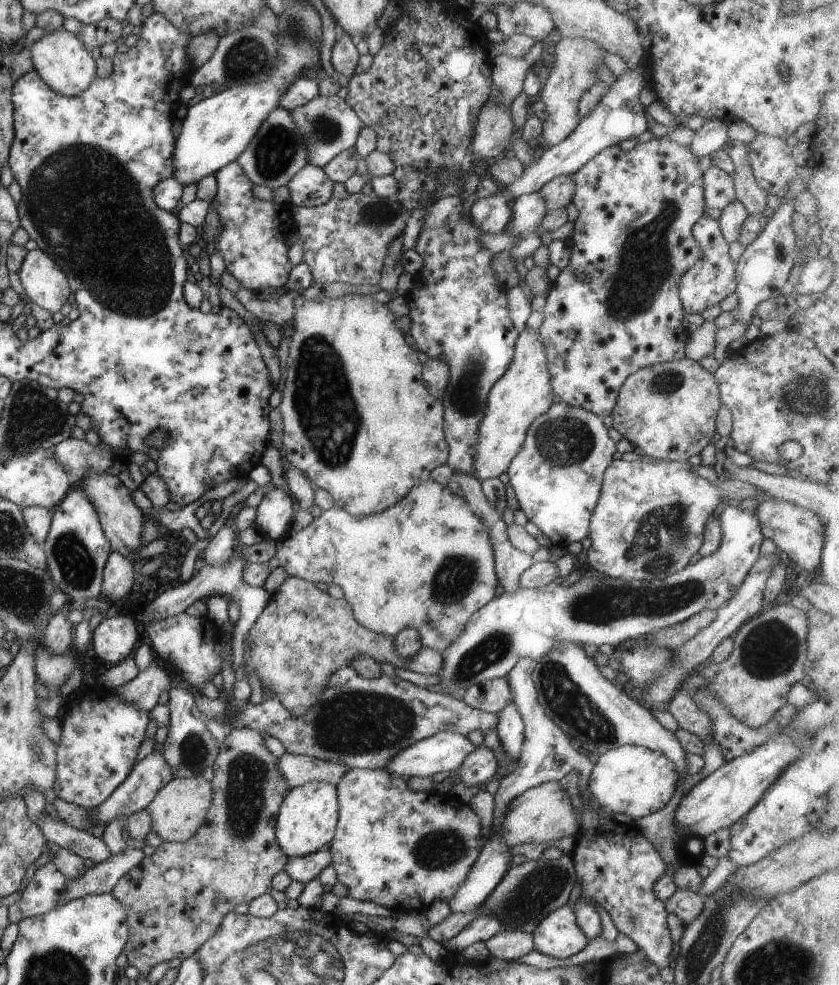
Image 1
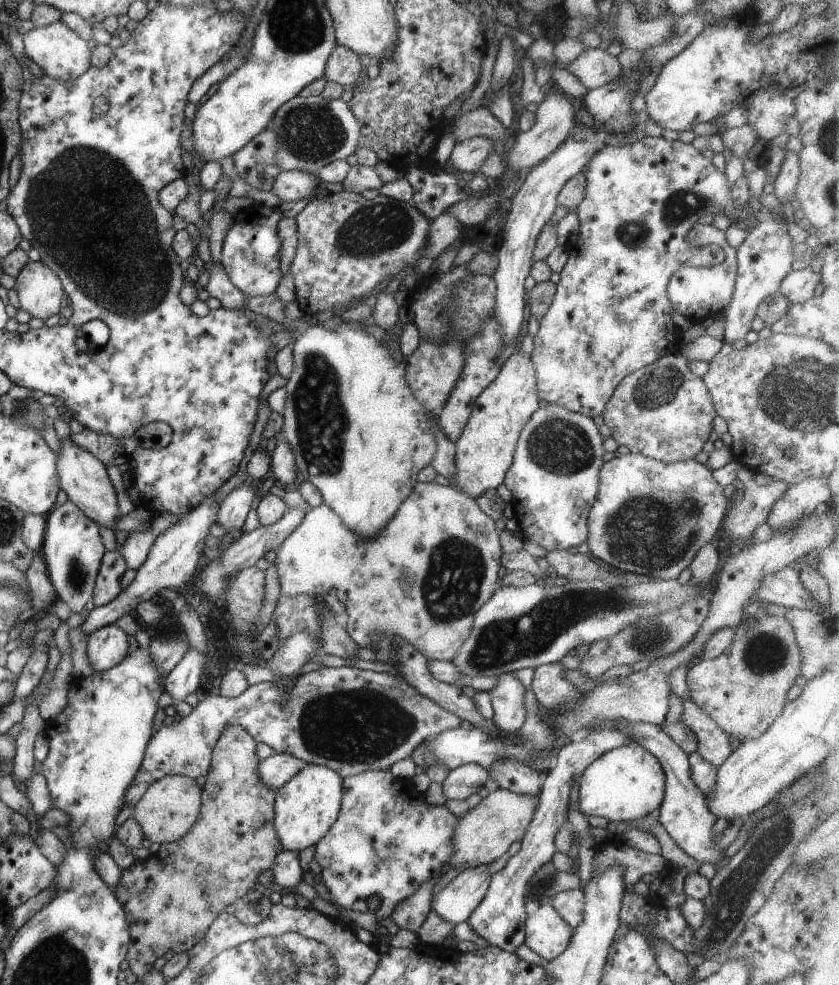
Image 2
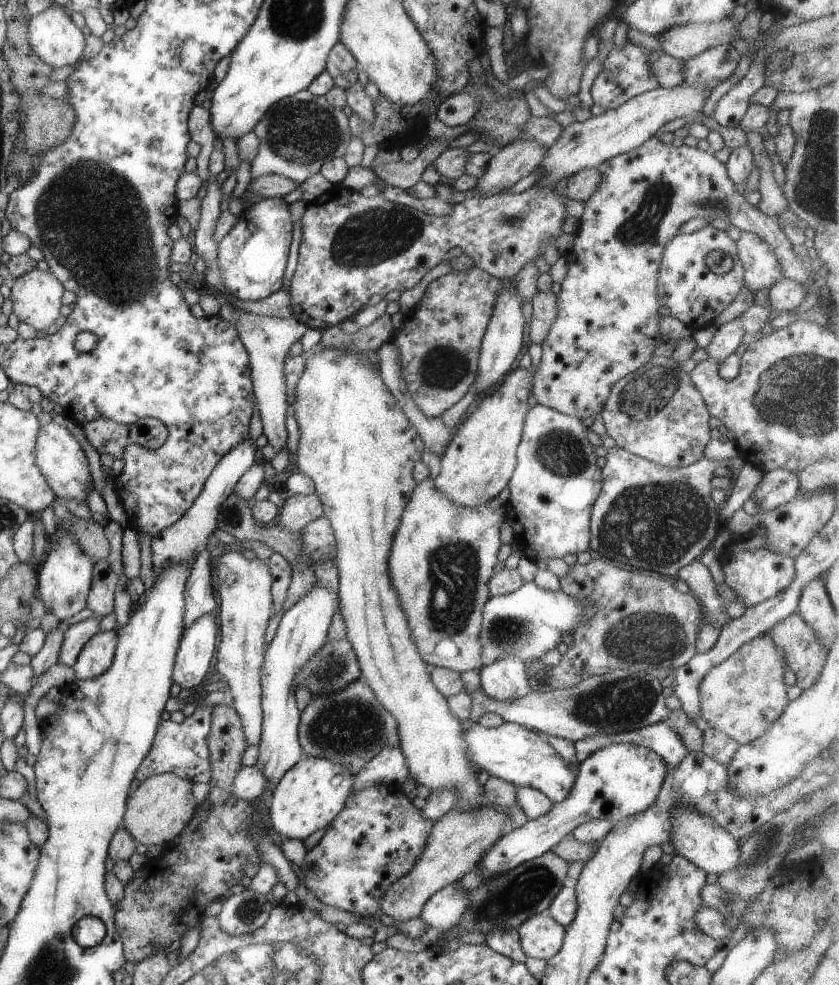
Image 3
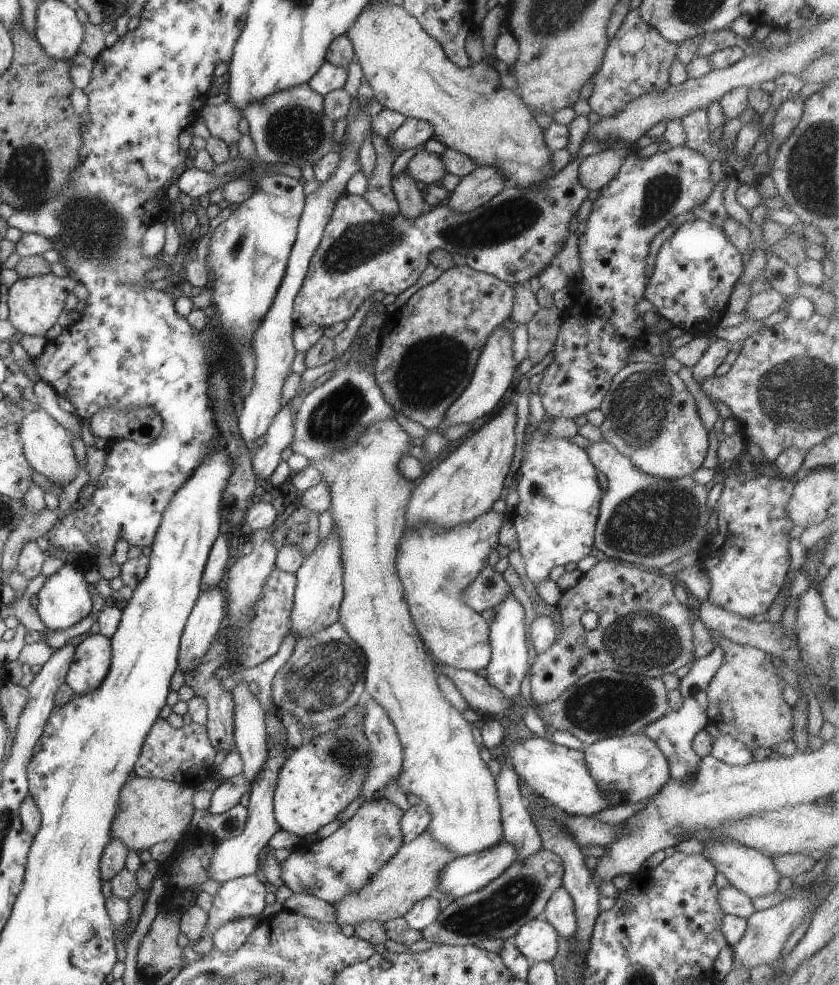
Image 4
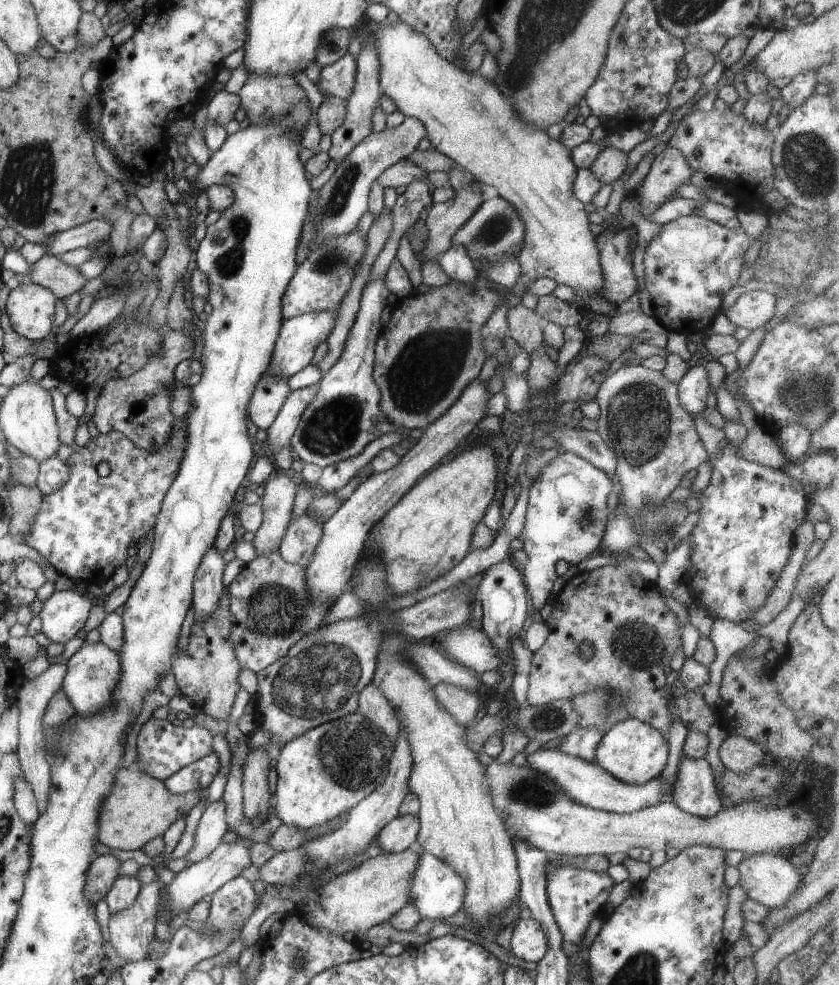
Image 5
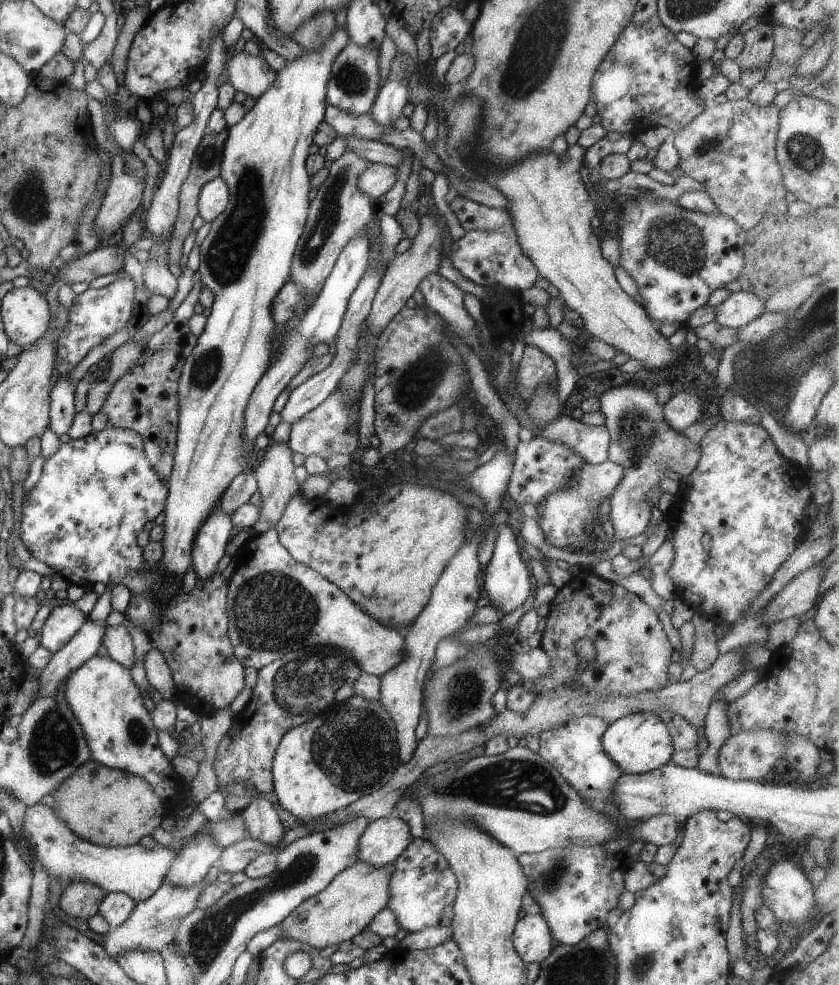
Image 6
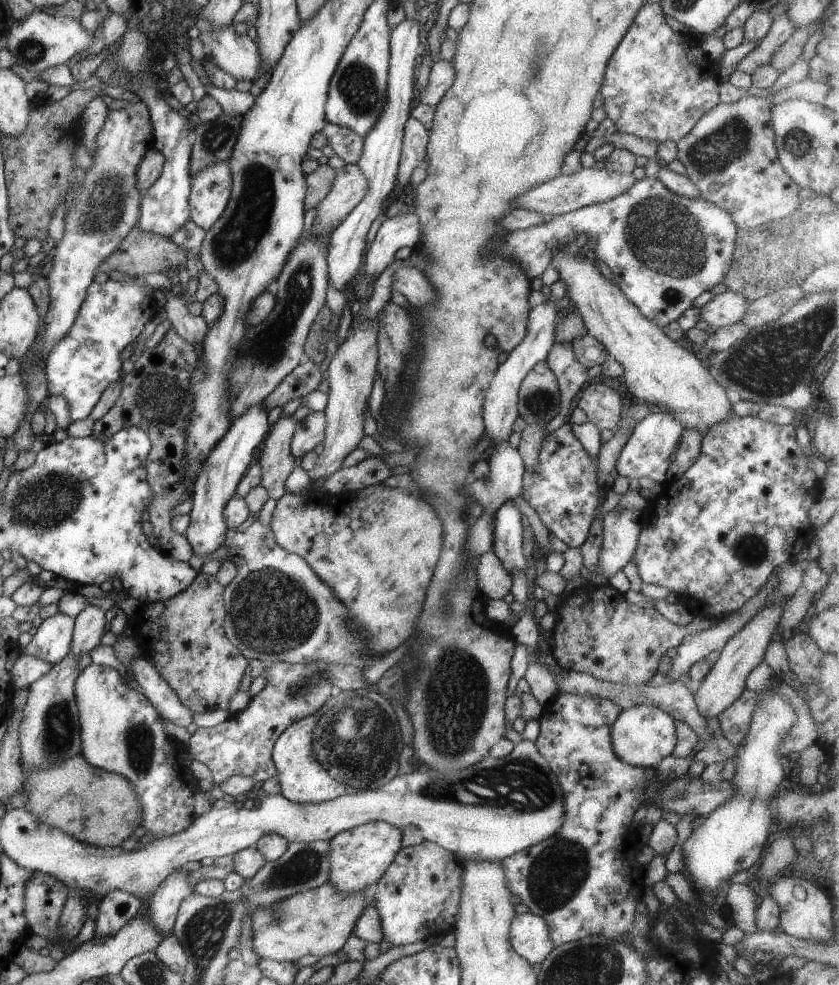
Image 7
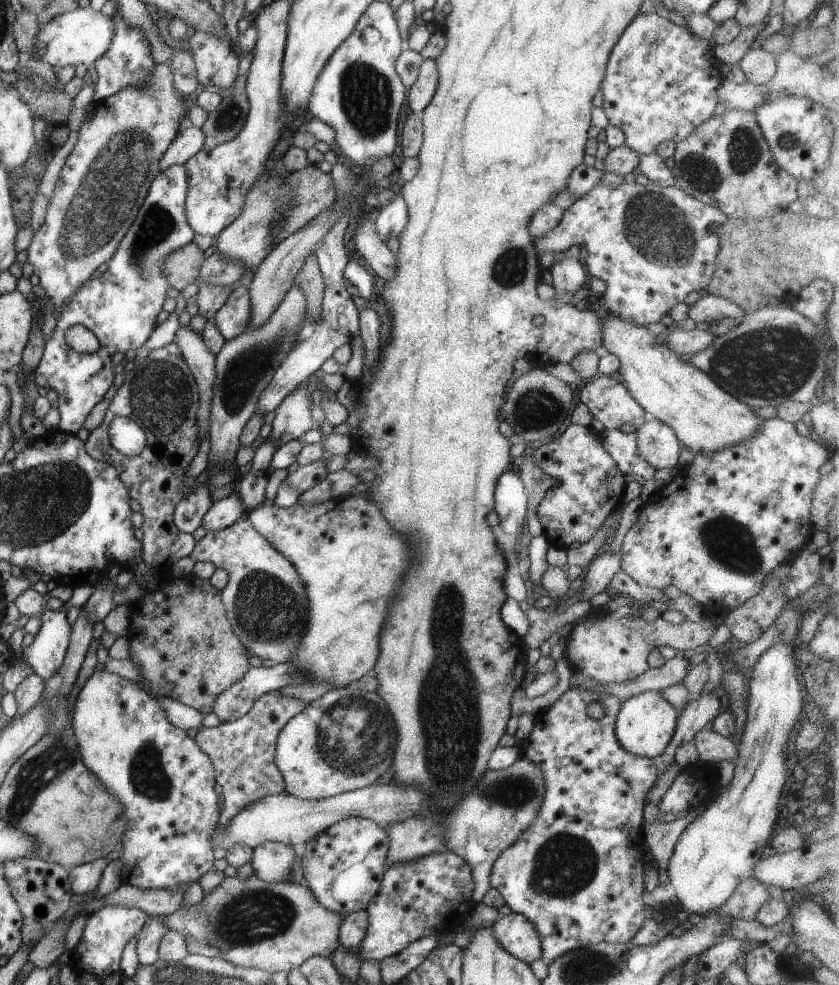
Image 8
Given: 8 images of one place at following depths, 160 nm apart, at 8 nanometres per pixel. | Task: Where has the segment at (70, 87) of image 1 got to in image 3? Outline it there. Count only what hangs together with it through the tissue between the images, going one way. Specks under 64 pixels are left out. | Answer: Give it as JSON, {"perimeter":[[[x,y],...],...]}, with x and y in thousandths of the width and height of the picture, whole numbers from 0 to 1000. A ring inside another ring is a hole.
{"perimeter":[[[63,2],[33,20],[32,37],[38,53],[62,70],[89,66],[98,60],[101,39],[95,28],[92,28],[80,12]]]}

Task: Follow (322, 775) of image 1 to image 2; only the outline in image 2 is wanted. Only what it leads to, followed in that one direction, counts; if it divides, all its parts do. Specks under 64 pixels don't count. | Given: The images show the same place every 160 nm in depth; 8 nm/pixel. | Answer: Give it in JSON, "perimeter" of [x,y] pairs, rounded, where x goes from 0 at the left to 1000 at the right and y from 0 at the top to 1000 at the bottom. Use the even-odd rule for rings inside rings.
{"perimeter":[[[325,764],[306,775],[306,784],[311,794],[329,803],[348,788],[352,788],[365,774],[344,764]]]}

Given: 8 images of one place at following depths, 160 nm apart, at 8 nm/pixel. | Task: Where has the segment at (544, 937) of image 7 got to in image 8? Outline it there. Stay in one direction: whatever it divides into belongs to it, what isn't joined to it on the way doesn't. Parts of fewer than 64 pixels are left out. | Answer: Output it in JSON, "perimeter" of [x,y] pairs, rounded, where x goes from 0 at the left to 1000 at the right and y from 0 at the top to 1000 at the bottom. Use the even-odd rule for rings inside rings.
{"perimeter":[[[607,927],[585,939],[594,959],[629,980],[644,973],[645,957],[635,937],[619,927]]]}

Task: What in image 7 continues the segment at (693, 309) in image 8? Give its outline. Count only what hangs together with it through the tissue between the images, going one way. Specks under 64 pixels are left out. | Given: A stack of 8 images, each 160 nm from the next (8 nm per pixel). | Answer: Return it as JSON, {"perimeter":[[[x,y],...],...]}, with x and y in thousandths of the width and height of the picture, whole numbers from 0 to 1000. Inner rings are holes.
{"perimeter":[[[868,294],[836,312],[836,324],[855,334],[881,328],[892,310],[893,306],[884,298]]]}

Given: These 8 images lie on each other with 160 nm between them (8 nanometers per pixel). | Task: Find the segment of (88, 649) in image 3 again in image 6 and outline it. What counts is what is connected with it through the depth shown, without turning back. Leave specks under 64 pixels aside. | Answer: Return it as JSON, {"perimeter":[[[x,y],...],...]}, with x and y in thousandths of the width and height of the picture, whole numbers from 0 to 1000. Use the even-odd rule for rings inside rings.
{"perimeter":[[[111,664],[77,691],[77,712],[99,743],[107,771],[175,794],[180,804],[192,812],[194,828],[211,831],[211,822],[229,813],[228,795],[209,784],[192,763],[187,755],[187,741],[170,716],[163,696],[156,690],[155,680],[129,665]]]}

